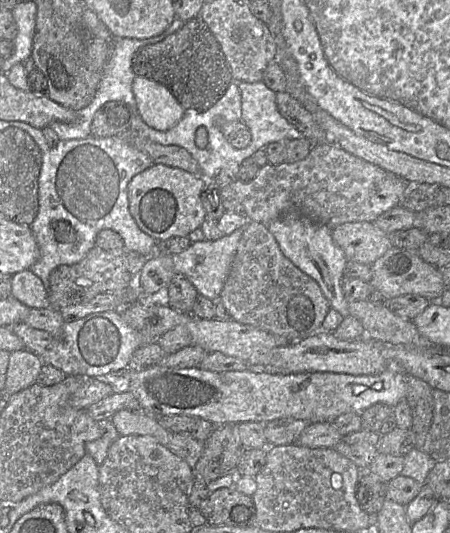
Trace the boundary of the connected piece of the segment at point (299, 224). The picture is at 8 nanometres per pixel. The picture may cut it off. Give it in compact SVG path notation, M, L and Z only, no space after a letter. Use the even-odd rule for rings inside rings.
M296 213L282 215L271 221L267 228L275 237L284 256L318 283L331 308L344 318L349 316L348 300L342 291L342 277L348 260L343 250L334 243L332 229Z

